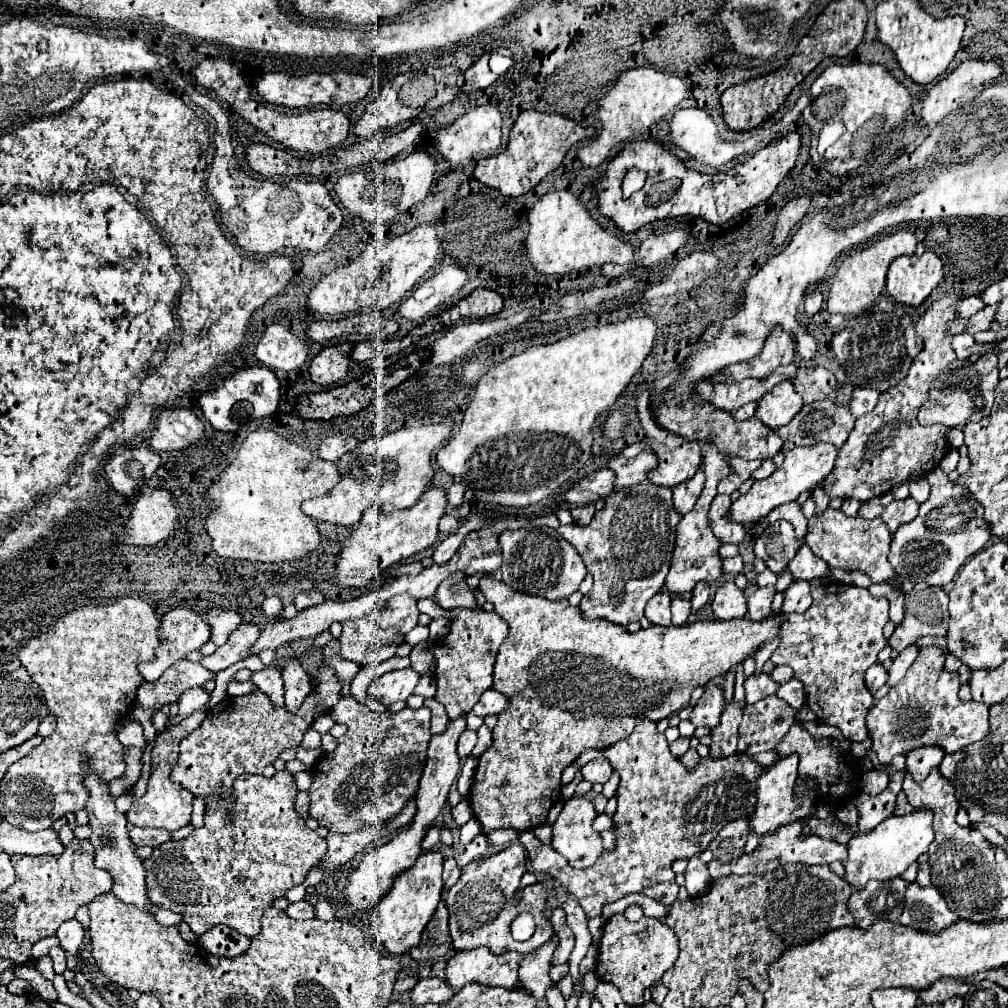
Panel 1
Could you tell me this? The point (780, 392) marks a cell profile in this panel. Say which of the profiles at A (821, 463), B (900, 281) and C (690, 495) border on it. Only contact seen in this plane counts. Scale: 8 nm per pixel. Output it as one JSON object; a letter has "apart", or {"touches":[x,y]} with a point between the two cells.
{"A":"apart","B":"apart","C":"apart"}

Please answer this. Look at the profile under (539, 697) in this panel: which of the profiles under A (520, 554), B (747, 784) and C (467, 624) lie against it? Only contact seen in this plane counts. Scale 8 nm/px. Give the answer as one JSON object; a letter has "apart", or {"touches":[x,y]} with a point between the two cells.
{"A":{"touches":[528,593]},"B":{"touches":[620,740]},"C":{"touches":[500,645]}}

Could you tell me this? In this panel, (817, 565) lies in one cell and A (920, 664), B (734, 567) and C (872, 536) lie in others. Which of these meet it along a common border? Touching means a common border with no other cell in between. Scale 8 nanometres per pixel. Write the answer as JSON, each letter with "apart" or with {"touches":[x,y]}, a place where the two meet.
{"A":"apart","B":"apart","C":{"touches":[817,555]}}

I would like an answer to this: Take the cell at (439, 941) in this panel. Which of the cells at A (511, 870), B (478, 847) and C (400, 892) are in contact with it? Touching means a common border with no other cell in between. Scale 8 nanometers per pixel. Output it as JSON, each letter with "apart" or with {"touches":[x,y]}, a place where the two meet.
{"A":{"touches":[448,923]},"B":"apart","C":{"touches":[425,926]}}

